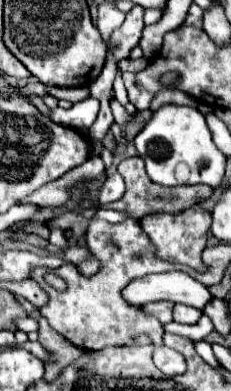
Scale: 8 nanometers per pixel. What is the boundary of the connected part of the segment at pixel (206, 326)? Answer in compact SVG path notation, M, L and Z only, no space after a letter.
M203 315L195 325L179 325L179 323L171 321L171 323L165 325L165 331L191 337L193 341L201 341L201 339L205 339L213 331L213 323L211 323L211 319L207 315Z

